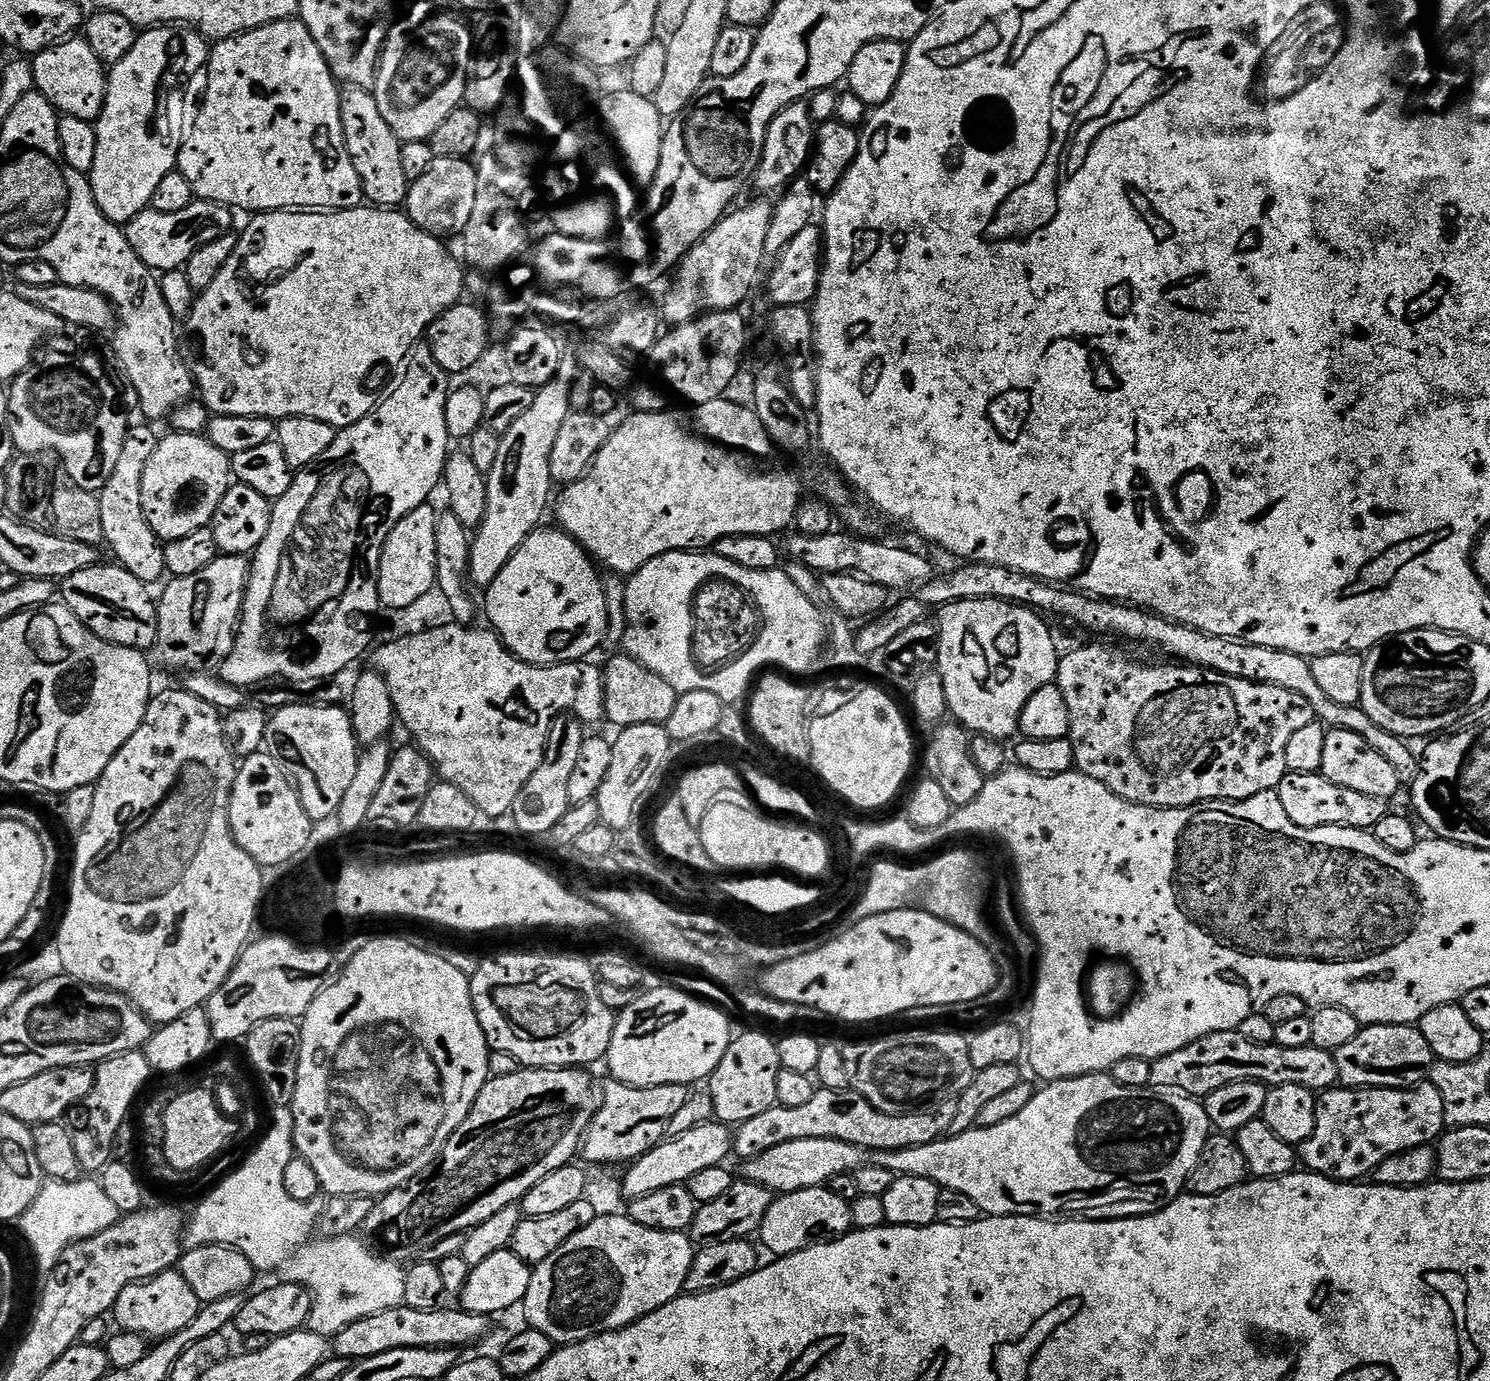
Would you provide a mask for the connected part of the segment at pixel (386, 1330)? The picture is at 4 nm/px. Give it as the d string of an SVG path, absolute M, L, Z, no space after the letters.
M406 1307L382 1310L382 1314L374 1314L370 1318L362 1318L346 1330L342 1330L334 1338L334 1352L341 1356L344 1362L355 1362L374 1358L374 1354L386 1354L386 1350L399 1348L450 1348L461 1350L467 1344L476 1344L488 1332L489 1317L476 1316L472 1312L457 1310L444 1312L437 1310L410 1310Z

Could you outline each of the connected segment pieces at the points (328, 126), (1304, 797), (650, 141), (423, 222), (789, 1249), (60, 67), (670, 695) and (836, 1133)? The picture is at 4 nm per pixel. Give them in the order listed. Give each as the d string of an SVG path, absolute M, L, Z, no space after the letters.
M299 18L291 20L279 20L273 24L267 24L261 28L255 28L249 32L242 32L238 36L231 36L225 40L217 40L211 45L208 63L206 65L206 73L208 72L208 89L204 92L204 105L200 108L200 113L196 116L196 121L191 121L190 127L187 129L184 145L180 147L180 163L178 171L184 175L186 182L190 182L193 197L201 200L209 200L215 204L225 204L226 207L233 210L248 212L247 214L259 214L261 212L282 212L285 210L339 210L342 208L359 208L365 203L364 191L362 190L362 182L358 178L358 170L354 170L354 162L350 158L350 150L346 150L346 138L344 137L344 127L342 126L342 118L340 117L340 97L341 89L338 87L338 81L333 76L330 66L326 62L326 58L322 54L322 50L318 50L318 42L314 42L314 38L310 34L310 30L306 30L306 26Z
M1288 771L1274 791L1278 794L1278 802L1282 802L1282 810L1286 810L1286 815L1290 817L1290 822L1294 822L1294 826L1303 828L1342 826L1372 830L1390 811L1389 801L1374 798L1374 794L1346 790L1346 786L1338 786L1330 782L1330 778L1326 778L1320 772L1298 774Z
M631 90L620 92L612 96L604 104L600 112L600 120L608 131L614 147L620 151L628 172L643 186L651 185L656 171L660 165L660 155L664 145L664 134L666 131L665 117L660 115L655 103L647 96L640 96Z
M436 157L434 166L422 178L411 181L406 201L406 215L424 232L449 238L463 233L470 214L474 211L474 197L478 195L476 165L468 158Z
M825 1186L777 1195L770 1210L766 1210L766 1218L760 1227L758 1240L761 1245L764 1243L773 1252L773 1257L779 1258L800 1252L811 1244L846 1236L851 1231L853 1227L850 1204L838 1198L838 1194L834 1194L831 1187Z
M69 38L63 40L61 44L55 44L53 48L47 48L44 52L37 52L31 57L33 66L33 82L35 91L41 94L56 107L57 113L64 116L82 118L89 122L100 119L100 112L104 109L104 99L108 93L108 77L106 75L106 65L90 50L90 46L82 38Z
M616 654L603 669L604 674L604 714L607 723L616 724L617 729L643 724L667 725L670 714L674 714L674 706L678 693L670 686L670 682L662 682L658 674L646 670L637 660L627 654Z
M820 1088L803 1106L777 1106L739 1125L734 1132L732 1150L737 1157L740 1155L741 1161L746 1161L758 1158L758 1154L766 1150L774 1150L774 1146L782 1146L782 1142L798 1142L798 1138L834 1138L838 1142L850 1142L869 1153L897 1152L941 1139L951 1129L955 1113L956 1104L949 1102L914 1114L886 1114L857 1092Z

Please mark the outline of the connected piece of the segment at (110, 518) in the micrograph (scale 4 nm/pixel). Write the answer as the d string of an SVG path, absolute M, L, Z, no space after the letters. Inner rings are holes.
M133 423L129 427L122 454L118 457L118 466L114 466L110 482L106 482L106 486L98 495L102 506L104 544L116 555L115 563L134 574L134 578L138 578L144 584L155 586L165 579L166 558L164 544L154 534L154 530L150 530L150 522L146 522L146 514L142 510L142 470L144 464L150 462L156 447L160 445L161 437L156 436L154 429L147 428L152 426L144 424Z

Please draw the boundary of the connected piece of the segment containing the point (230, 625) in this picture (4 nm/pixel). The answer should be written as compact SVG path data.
M221 554L206 566L206 570L177 576L163 585L164 593L158 596L156 606L156 644L166 667L179 674L219 669L236 641L236 629L240 626L240 613L244 611L244 595L251 573L248 556Z

